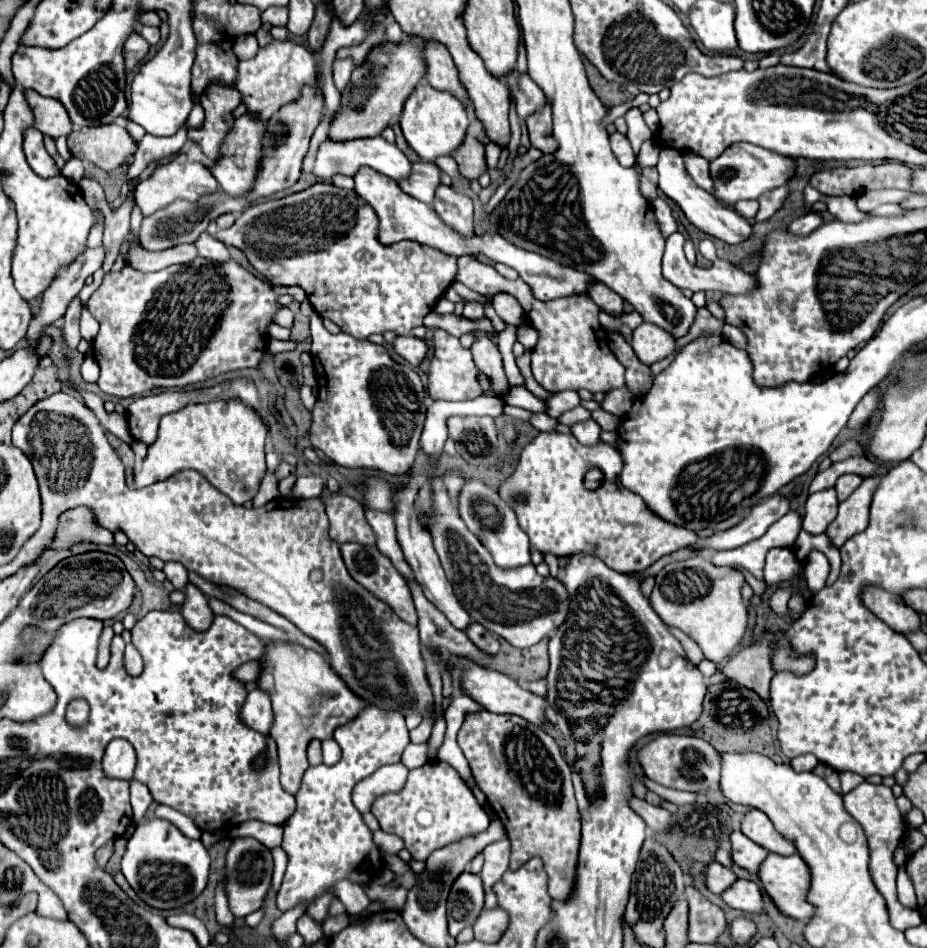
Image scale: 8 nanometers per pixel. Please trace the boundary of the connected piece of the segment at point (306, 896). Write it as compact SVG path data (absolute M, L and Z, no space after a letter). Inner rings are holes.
M376 707L362 709L352 721L334 731L334 739L342 749L342 759L328 767L310 767L302 778L302 785L296 793L296 811L284 823L284 851L288 855L288 867L280 893L276 897L278 909L286 911L300 901L308 901L308 915L314 921L324 921L328 917L328 905L332 895L328 887L344 877L356 877L366 869L374 873L380 871L378 849L372 841L372 831L364 827L360 811L352 803L352 789L358 781L372 775L378 767L398 763L402 751L410 743L404 715L384 713ZM348 849L356 863L348 863Z

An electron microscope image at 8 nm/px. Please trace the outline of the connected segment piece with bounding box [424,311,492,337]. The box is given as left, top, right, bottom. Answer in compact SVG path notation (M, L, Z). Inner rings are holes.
M430 311L430 313L424 317L424 325L426 325L426 327L434 327L434 329L444 329L444 331L448 331L448 333L454 335L454 337L460 337L460 335L464 335L464 333L470 333L472 329L492 331L492 323L488 321L486 317L482 317L482 321L478 319L476 323L472 323L470 319L466 319L466 317L462 317L462 315L454 315L454 313L450 313L450 315L440 315L440 313L436 313L436 311Z

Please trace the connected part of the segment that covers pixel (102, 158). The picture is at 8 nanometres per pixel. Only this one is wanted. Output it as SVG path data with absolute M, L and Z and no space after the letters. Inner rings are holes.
M110 123L100 127L86 127L86 135L84 129L72 131L68 135L68 149L74 157L86 159L104 171L112 171L134 153L136 143L124 127Z

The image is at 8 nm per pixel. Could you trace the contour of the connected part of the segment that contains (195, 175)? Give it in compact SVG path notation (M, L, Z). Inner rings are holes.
M178 153L168 163L158 165L154 169L154 173L136 187L136 205L142 209L142 215L148 217L154 211L162 209L164 205L170 205L174 199L198 201L202 195L214 193L216 189L218 189L218 183L212 177L212 173L210 173L210 169L206 165L202 165L202 163L190 163L184 153Z

